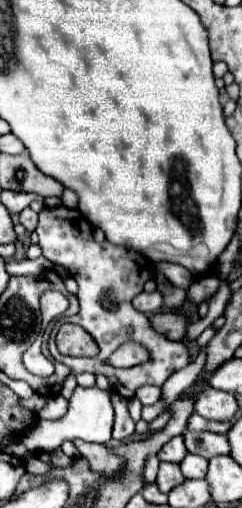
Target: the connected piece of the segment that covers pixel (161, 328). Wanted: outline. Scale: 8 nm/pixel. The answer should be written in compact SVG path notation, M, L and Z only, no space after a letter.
M175 312L153 314L151 326L155 332L165 334L169 340L183 340L183 336L185 336L185 316L175 314Z

